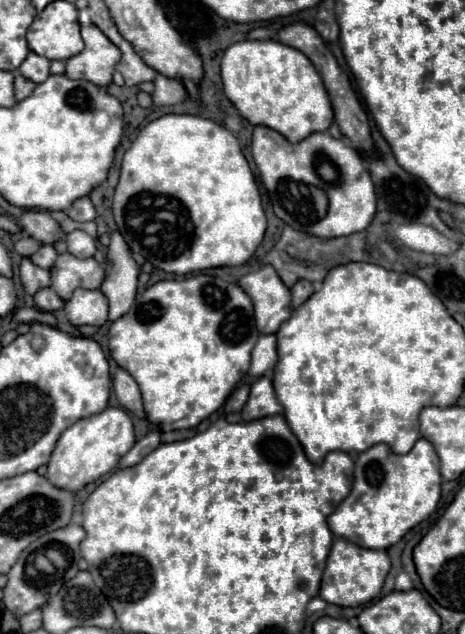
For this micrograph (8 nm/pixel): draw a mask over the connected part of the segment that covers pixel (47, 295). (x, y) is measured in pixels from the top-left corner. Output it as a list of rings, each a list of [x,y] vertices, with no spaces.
[[[40,288],[40,292],[36,292],[36,296],[34,296],[34,302],[40,310],[46,310],[46,312],[52,312],[52,310],[58,310],[64,306],[64,302],[56,296],[56,292],[52,288]]]

